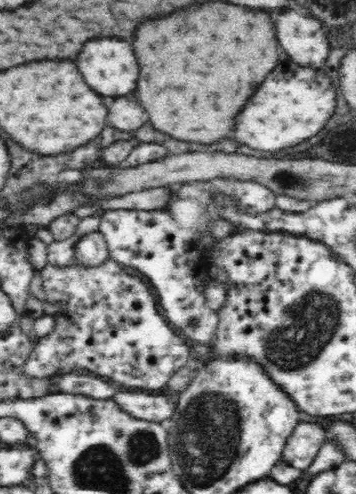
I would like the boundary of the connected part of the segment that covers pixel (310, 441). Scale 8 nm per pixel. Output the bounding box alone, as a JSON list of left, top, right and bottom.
[283,421,325,470]

